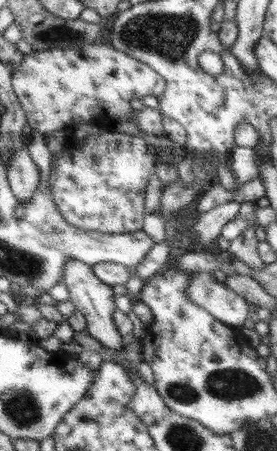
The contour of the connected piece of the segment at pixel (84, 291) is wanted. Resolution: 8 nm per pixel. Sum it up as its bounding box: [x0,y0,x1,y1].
[61,260,128,352]

